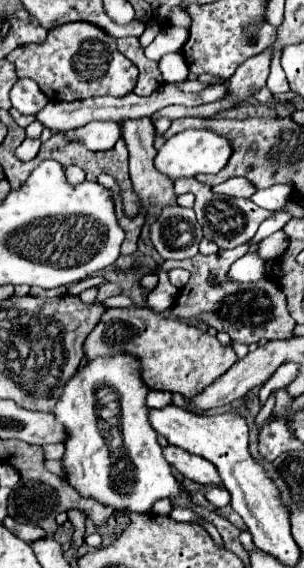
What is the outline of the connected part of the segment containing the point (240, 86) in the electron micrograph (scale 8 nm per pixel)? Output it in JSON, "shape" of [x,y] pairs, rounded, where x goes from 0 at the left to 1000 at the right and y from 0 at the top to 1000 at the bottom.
{"shape":[[[868,88],[862,95],[816,102],[757,137],[750,165],[717,180],[671,183],[651,190],[625,190],[632,204],[697,204],[724,194],[750,194],[770,183],[822,176],[829,165],[875,148],[882,130],[888,130],[888,106],[895,106],[888,88]]]}

